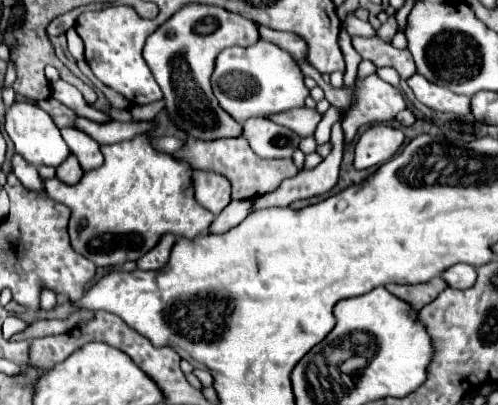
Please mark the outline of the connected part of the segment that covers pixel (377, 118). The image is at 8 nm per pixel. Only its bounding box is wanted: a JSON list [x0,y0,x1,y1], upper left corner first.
[342,74,406,144]

